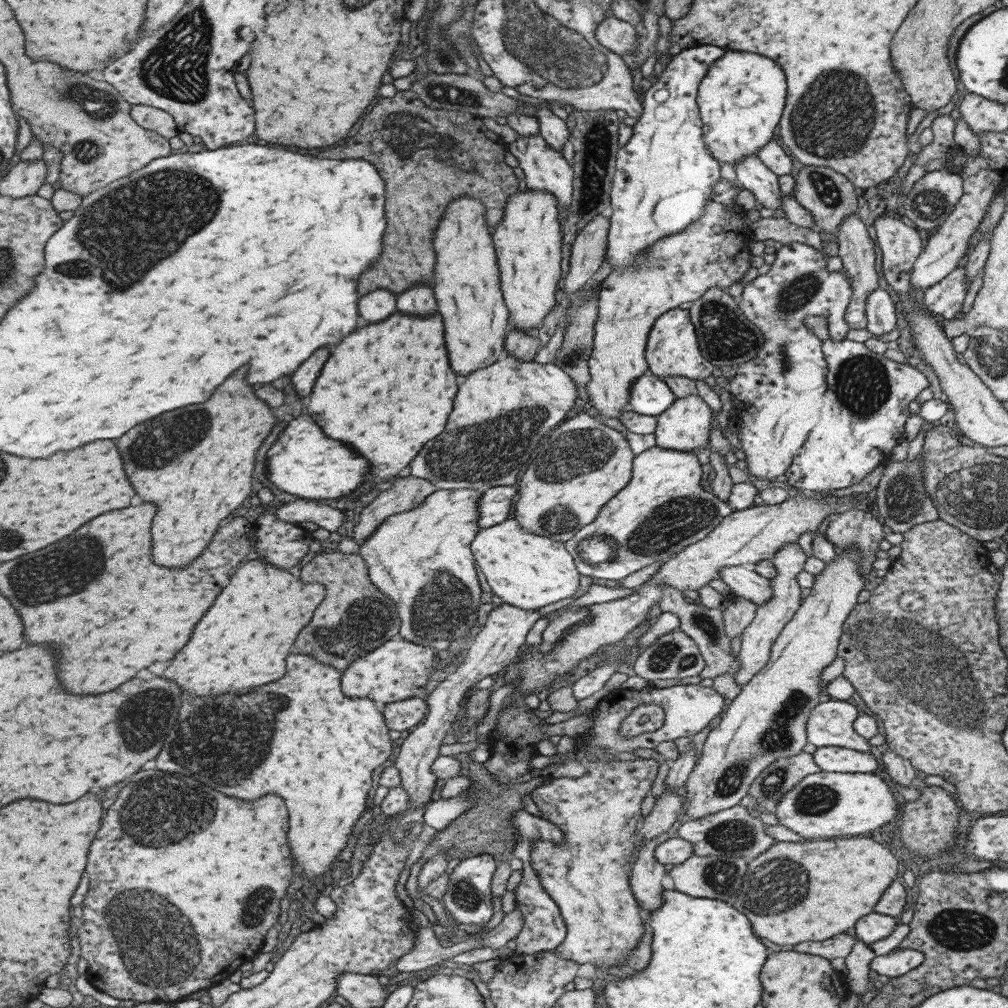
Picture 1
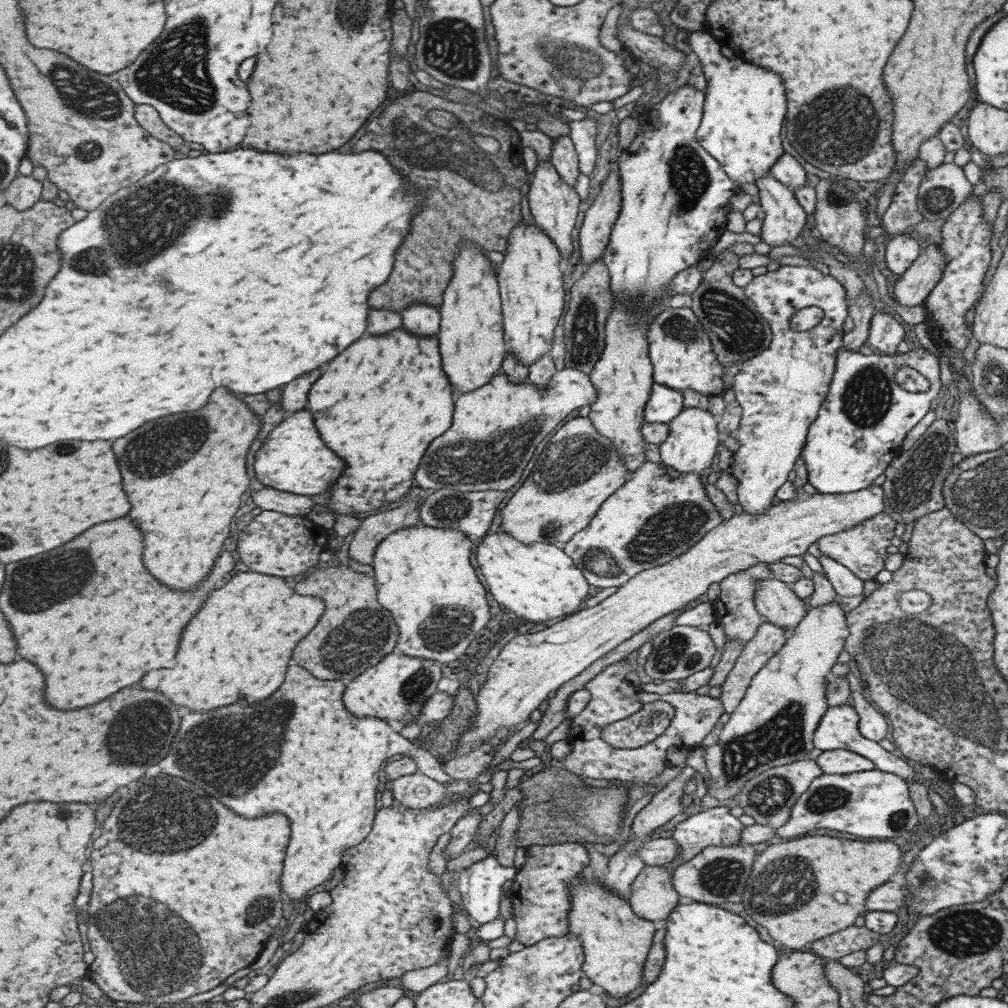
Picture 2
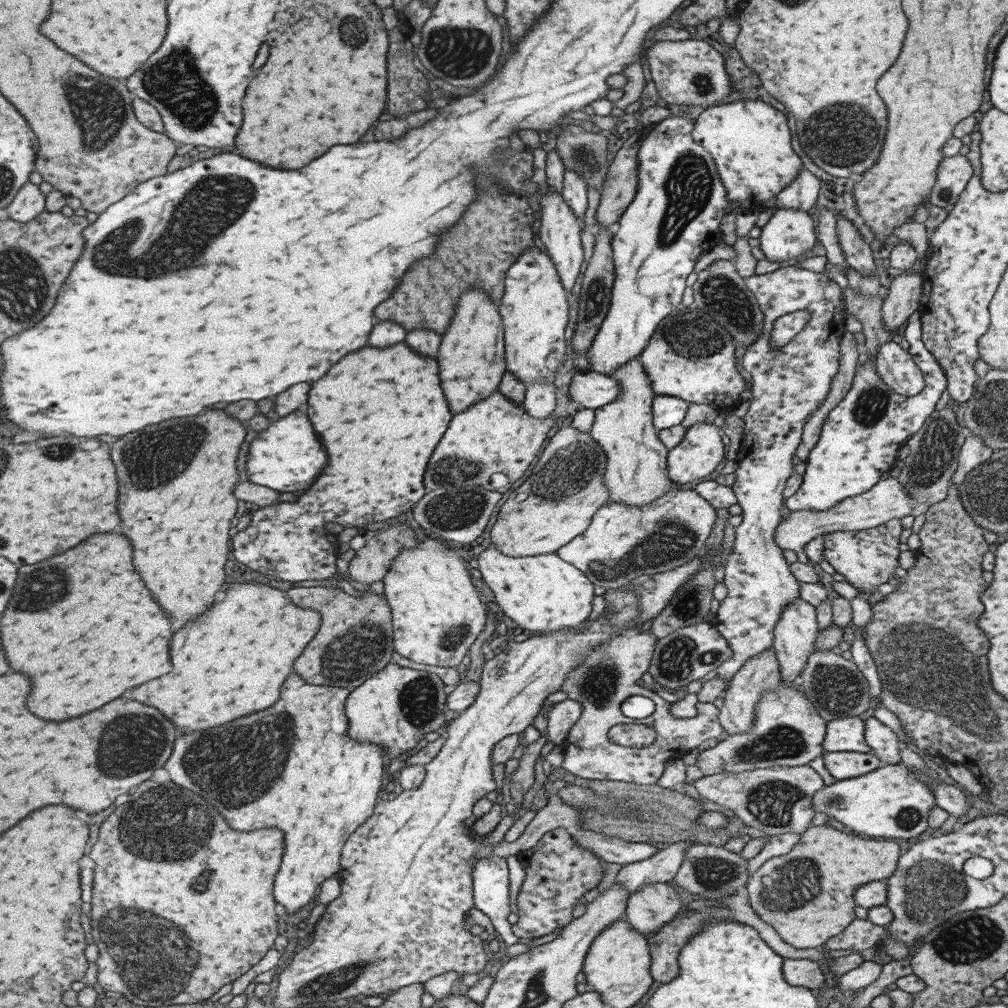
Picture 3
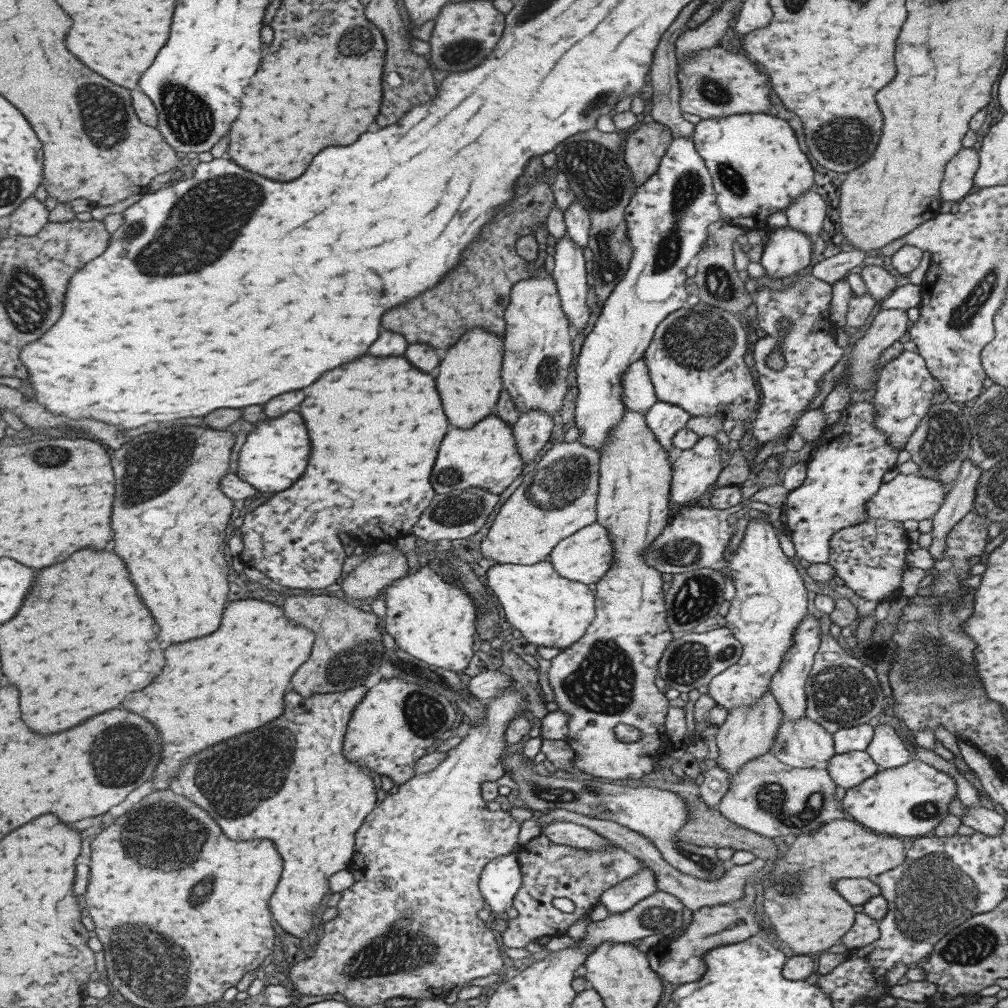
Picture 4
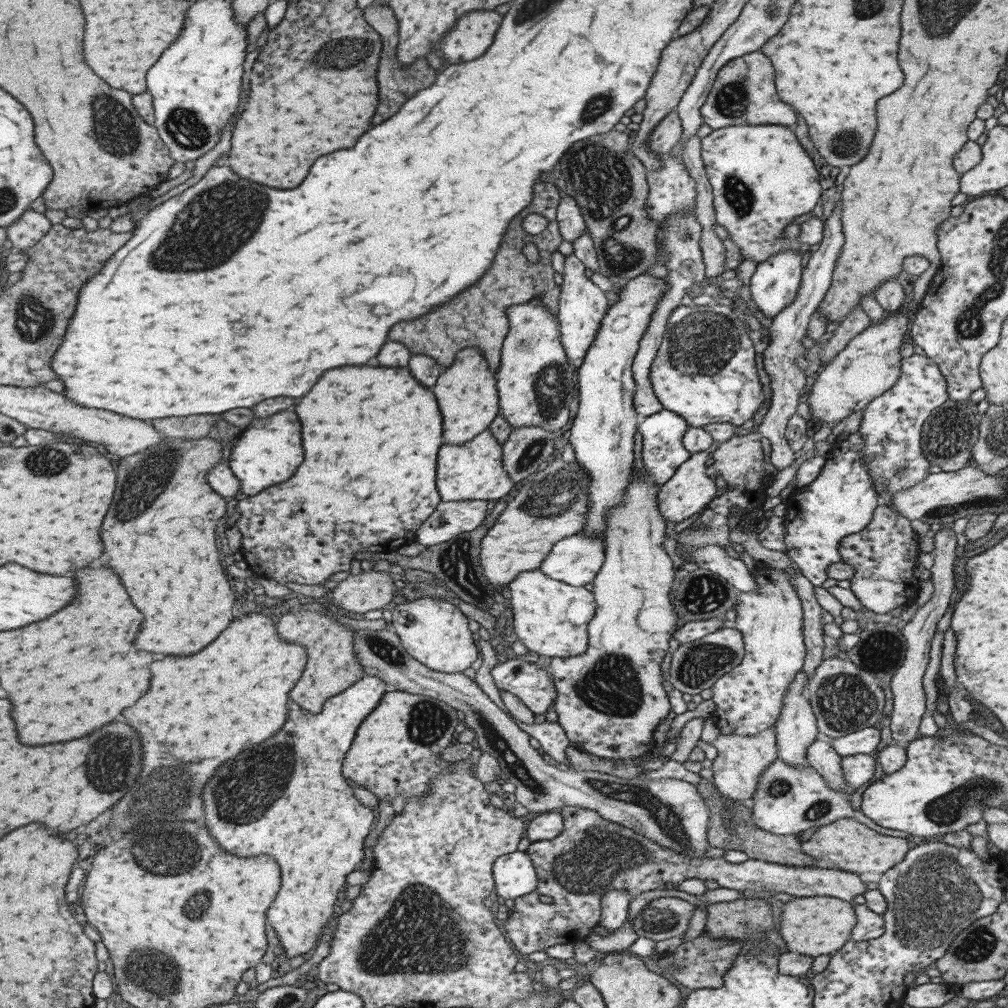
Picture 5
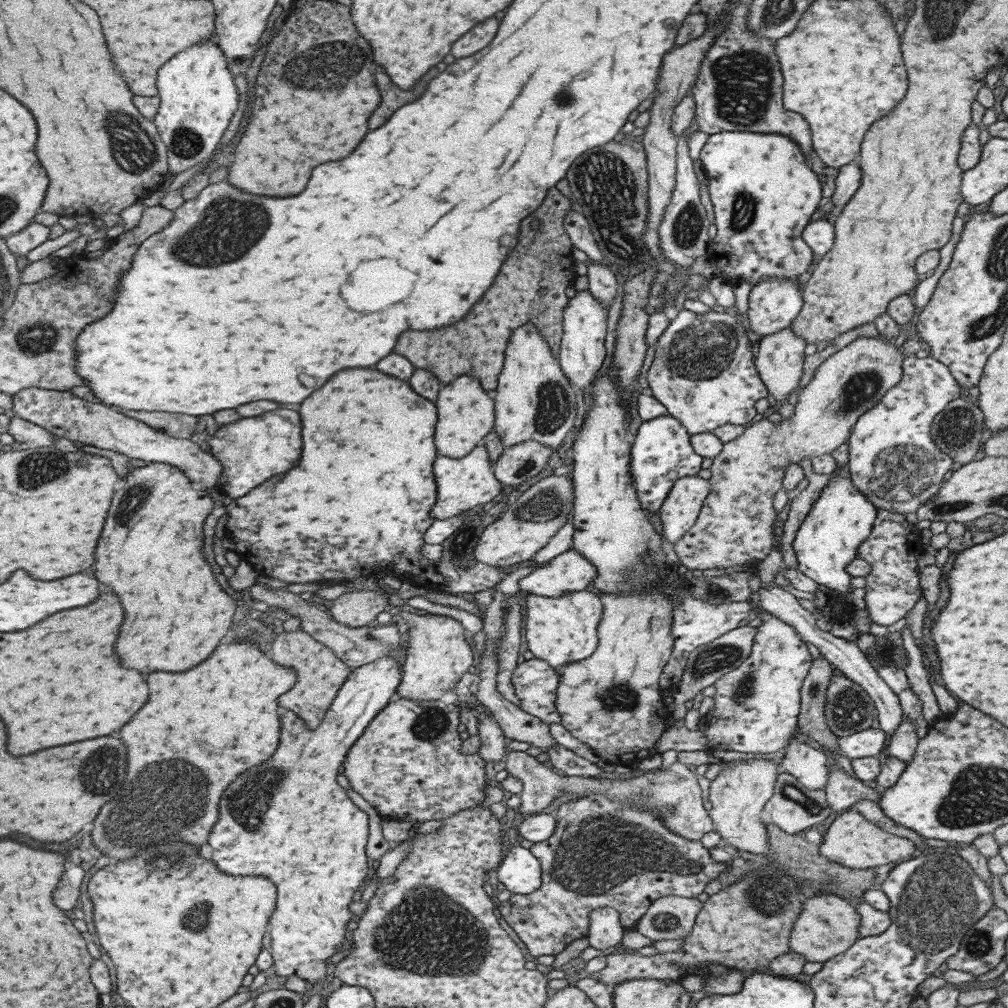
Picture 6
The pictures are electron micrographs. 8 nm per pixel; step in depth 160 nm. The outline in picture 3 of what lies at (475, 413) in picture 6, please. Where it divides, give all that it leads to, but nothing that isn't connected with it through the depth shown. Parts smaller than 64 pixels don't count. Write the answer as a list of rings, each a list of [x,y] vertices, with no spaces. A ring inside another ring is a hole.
[[[472,288],[464,290],[457,300],[455,314],[447,326],[445,333],[440,335],[440,345],[437,350],[437,364],[439,364],[439,378],[441,378],[441,388],[447,398],[449,410],[453,414],[461,413],[471,403],[485,398],[498,388],[499,381],[506,370],[504,362],[504,340],[502,324],[498,308],[487,298],[484,290]]]

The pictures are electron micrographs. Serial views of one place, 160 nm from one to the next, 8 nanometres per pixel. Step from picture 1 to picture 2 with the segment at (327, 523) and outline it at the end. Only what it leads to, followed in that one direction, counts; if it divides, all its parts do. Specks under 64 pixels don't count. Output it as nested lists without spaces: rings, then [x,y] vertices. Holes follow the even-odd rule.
[[[271,488],[253,492],[254,504],[262,511],[275,511],[291,516],[305,516],[313,508],[313,500],[307,496],[285,494]]]

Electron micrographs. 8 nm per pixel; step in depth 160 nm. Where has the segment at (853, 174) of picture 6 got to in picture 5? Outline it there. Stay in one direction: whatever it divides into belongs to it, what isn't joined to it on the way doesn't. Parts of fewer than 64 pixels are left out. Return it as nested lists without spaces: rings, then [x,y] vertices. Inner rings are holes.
[[[840,200],[836,202],[830,215],[823,219],[822,239],[812,248],[811,256],[802,270],[800,283],[797,289],[797,296],[793,302],[777,312],[777,316],[772,318],[771,326],[765,333],[768,338],[767,347],[763,350],[763,370],[769,375],[771,380],[771,399],[764,406],[764,410],[759,414],[757,433],[769,440],[771,451],[769,452],[769,462],[779,471],[789,466],[793,460],[794,452],[788,447],[784,436],[784,429],[791,415],[796,412],[799,403],[799,396],[805,386],[807,379],[811,379],[809,371],[803,371],[795,365],[797,358],[803,354],[805,348],[801,345],[801,338],[806,336],[806,328],[810,316],[817,310],[817,304],[823,301],[823,296],[829,288],[835,261],[837,260],[840,248],[844,243],[840,222]]]

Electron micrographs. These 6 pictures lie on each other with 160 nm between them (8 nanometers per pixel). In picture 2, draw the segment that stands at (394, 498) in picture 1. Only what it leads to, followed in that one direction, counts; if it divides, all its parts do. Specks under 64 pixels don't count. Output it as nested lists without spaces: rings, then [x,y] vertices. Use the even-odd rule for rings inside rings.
[[[413,492],[395,508],[373,512],[362,518],[348,542],[348,556],[359,564],[371,564],[375,547],[388,534],[419,522],[417,499],[424,493]]]

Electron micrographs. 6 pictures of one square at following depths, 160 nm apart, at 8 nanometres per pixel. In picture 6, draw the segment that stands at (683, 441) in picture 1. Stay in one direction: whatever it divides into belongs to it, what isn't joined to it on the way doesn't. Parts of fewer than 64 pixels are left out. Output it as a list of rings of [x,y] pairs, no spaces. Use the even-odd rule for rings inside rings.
[[[697,475],[682,476],[671,485],[658,510],[663,536],[668,542],[678,541],[693,526],[709,493],[708,480]]]

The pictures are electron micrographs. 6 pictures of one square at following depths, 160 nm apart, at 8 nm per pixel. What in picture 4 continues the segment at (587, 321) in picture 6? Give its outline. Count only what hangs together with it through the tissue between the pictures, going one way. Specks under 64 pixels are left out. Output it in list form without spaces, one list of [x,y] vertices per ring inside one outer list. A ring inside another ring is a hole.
[[[566,234],[555,241],[553,247],[553,270],[552,279],[556,284],[557,298],[559,306],[565,318],[569,322],[571,333],[579,333],[583,330],[589,317],[589,309],[585,306],[587,303],[587,283],[585,279],[585,258],[582,255],[582,248],[577,246]]]

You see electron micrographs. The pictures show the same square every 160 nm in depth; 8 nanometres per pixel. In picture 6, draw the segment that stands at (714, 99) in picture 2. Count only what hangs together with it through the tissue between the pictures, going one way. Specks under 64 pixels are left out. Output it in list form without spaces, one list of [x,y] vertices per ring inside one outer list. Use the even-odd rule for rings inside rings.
[[[721,131],[708,136],[698,159],[706,178],[716,226],[716,235],[709,240],[710,255],[713,264],[728,276],[731,286],[739,280],[747,280],[753,286],[762,280],[801,276],[814,255],[801,240],[801,231],[821,200],[821,185],[817,175],[805,164],[799,146],[781,134]]]

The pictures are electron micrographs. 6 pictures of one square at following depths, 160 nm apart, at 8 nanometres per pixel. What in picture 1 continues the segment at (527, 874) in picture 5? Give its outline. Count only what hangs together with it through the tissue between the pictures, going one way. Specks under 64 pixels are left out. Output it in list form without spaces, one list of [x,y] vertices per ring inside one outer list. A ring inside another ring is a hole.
[[[478,854],[473,858],[461,860],[448,875],[447,888],[441,902],[448,918],[460,924],[485,925],[493,914],[491,905],[492,892],[490,882],[494,873],[495,862],[489,854]]]

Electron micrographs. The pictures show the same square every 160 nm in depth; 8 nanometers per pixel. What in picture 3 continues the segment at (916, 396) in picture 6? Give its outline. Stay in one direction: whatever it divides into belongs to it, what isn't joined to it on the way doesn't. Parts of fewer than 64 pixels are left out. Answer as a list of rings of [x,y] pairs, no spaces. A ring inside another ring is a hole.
[[[891,340],[876,348],[874,366],[882,381],[893,392],[912,397],[924,387],[921,371],[906,350]]]

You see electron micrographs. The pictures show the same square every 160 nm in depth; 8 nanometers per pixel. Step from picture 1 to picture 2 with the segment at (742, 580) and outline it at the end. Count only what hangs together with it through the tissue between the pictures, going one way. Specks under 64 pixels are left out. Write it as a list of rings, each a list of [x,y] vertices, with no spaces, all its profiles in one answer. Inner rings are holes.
[[[763,580],[756,584],[753,595],[755,610],[765,621],[784,628],[787,636],[807,610],[806,600],[797,597],[788,584]]]

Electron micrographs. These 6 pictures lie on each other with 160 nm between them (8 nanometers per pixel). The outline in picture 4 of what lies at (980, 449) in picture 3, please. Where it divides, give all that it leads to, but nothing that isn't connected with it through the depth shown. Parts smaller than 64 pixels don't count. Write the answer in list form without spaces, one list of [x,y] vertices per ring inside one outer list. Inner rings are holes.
[[[969,458],[959,465],[959,472],[949,485],[945,498],[940,502],[939,508],[932,518],[930,535],[931,544],[926,548],[933,560],[944,558],[944,538],[947,531],[971,512],[974,502],[974,484],[978,481],[980,470]]]

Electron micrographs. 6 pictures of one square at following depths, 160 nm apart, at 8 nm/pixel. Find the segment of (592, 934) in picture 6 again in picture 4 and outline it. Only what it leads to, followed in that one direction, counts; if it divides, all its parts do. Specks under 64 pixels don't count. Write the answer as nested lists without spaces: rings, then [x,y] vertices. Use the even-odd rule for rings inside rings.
[[[645,867],[629,878],[610,886],[600,894],[599,899],[608,915],[621,914],[655,890],[657,888],[654,874]]]

